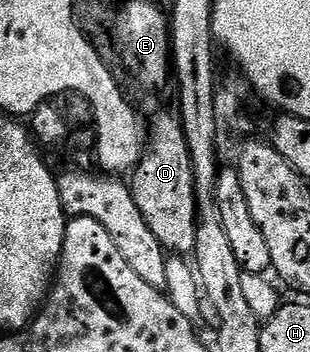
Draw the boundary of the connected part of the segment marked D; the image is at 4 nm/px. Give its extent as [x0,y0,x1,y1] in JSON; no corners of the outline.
[130,110,198,255]

